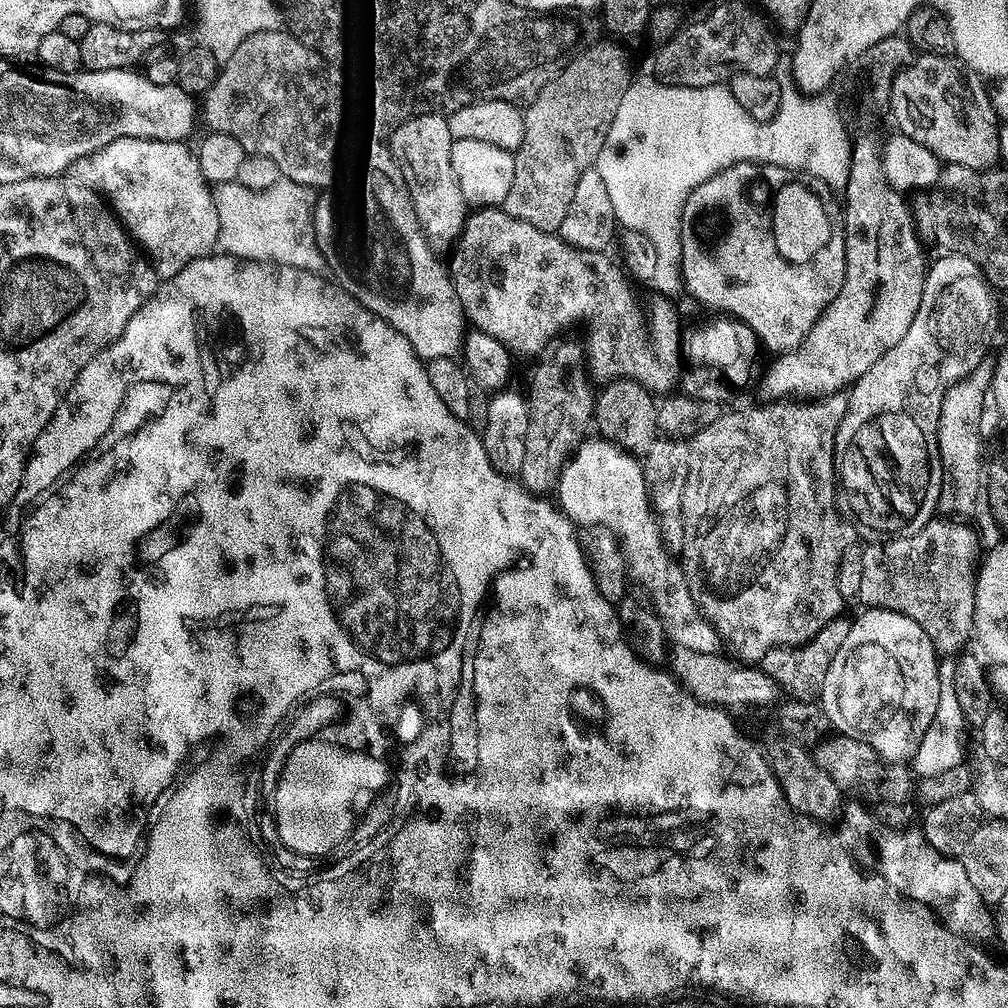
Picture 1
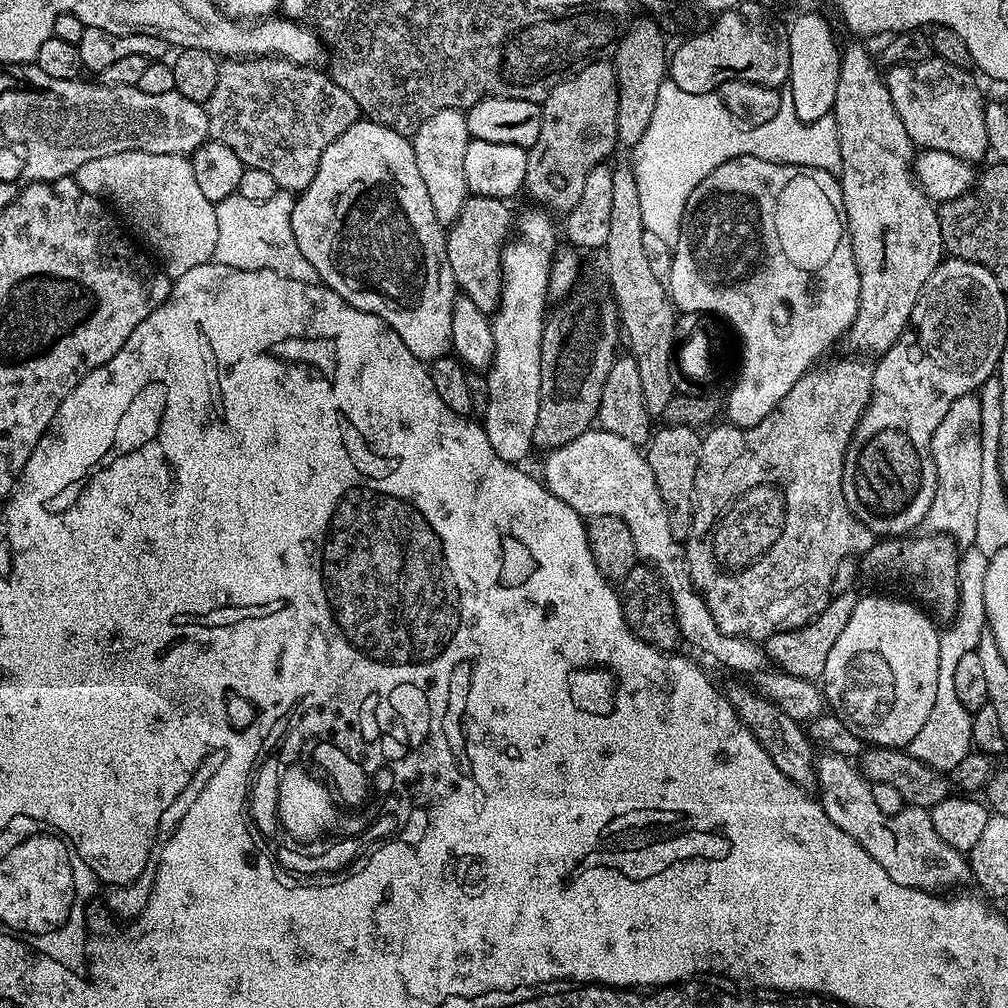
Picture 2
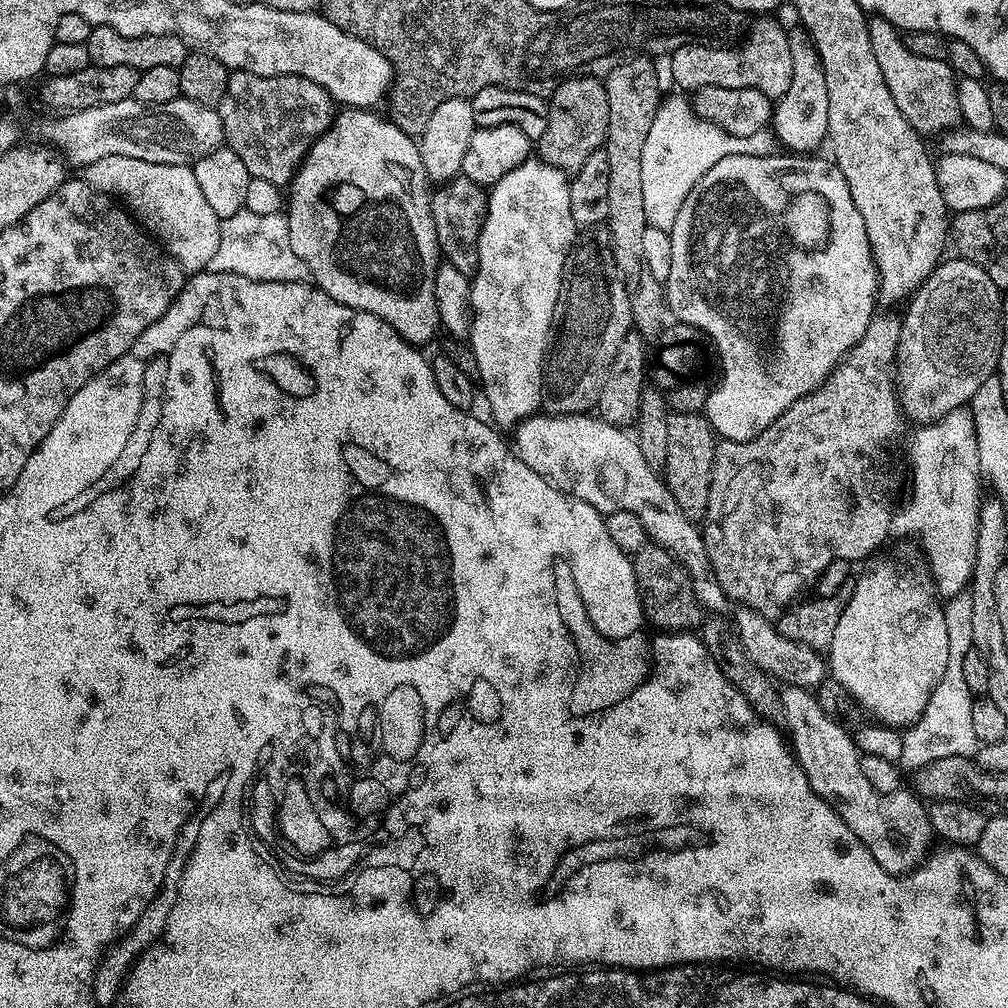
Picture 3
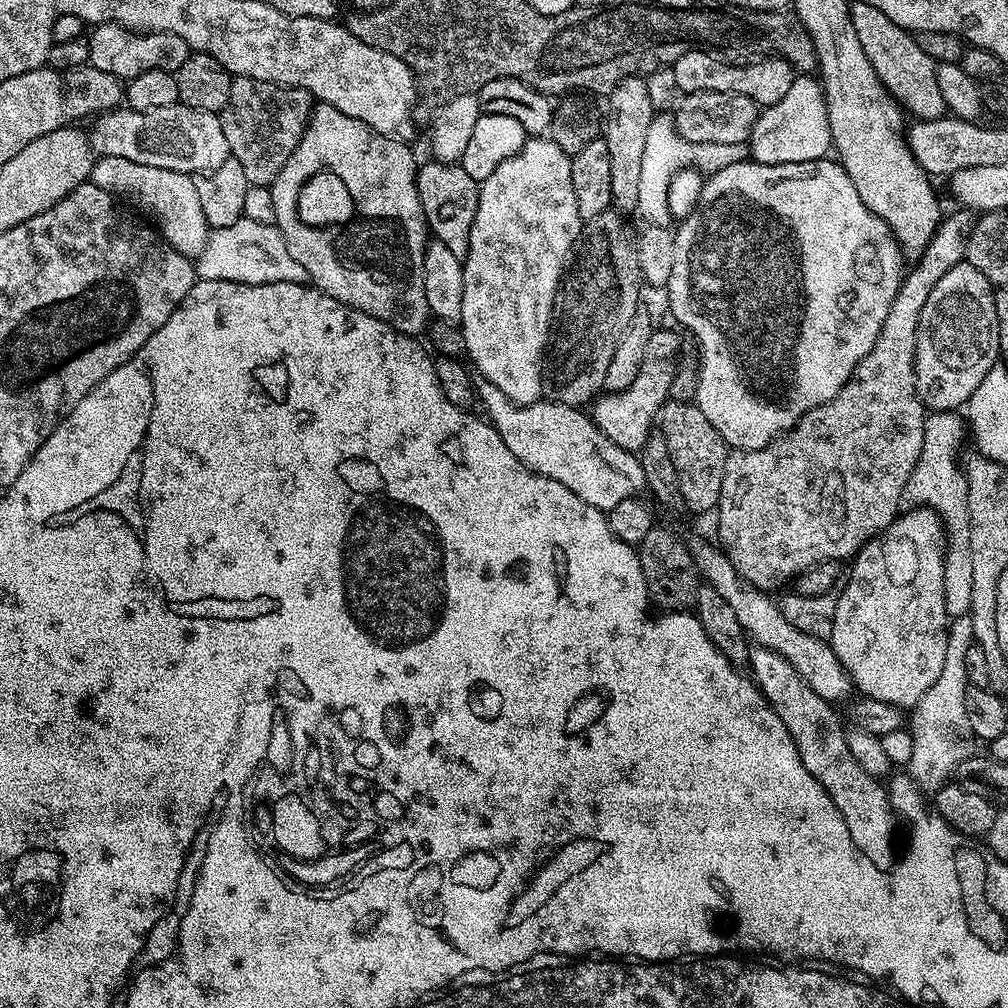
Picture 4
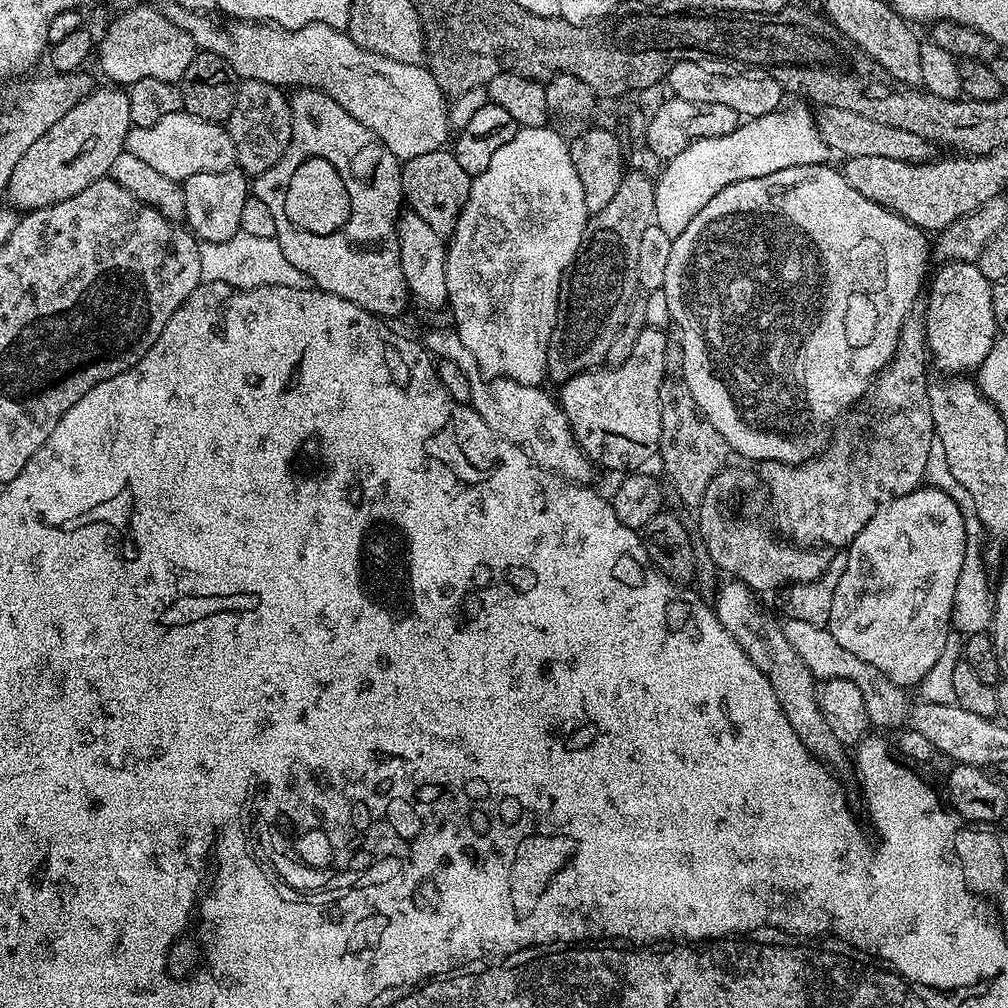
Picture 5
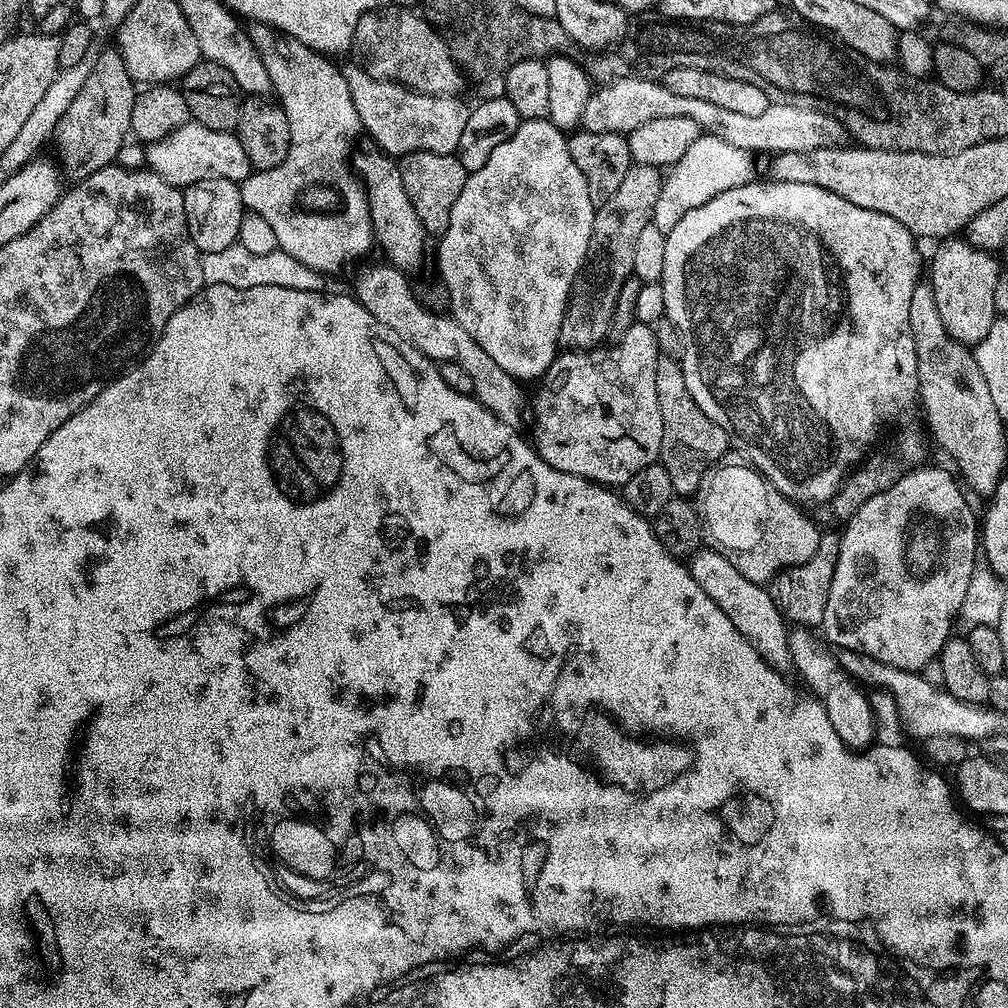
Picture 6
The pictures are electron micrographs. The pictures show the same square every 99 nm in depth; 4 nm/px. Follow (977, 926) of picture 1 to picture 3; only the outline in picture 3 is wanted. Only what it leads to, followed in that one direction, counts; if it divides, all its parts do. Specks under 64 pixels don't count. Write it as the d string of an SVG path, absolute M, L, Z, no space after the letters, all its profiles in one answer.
M785 687L780 701L782 724L788 727L786 736L791 751L813 790L839 814L850 830L854 830L854 834L858 834L882 870L901 878L916 871L928 860L928 847L934 841L925 801L912 790L878 794L878 790L870 786L866 774L862 774L861 755L856 751L851 731L847 727L844 729L839 719L827 716L809 689Z

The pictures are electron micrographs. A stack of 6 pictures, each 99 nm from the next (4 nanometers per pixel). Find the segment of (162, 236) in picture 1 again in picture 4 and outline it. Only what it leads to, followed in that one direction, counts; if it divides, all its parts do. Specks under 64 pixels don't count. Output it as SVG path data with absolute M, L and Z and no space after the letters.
M97 155L92 162L90 183L106 190L111 196L125 196L129 205L137 204L145 208L153 216L151 219L156 231L183 256L195 258L202 254L210 229L206 214L202 214L202 202L198 202L198 190L194 190L194 182L189 173L162 170L158 166L142 166L142 162L130 162L130 158Z

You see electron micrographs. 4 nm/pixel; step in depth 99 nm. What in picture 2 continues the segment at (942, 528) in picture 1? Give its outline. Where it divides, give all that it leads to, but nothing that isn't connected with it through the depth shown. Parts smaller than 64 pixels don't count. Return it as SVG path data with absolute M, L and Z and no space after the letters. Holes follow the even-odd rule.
M921 534L911 538L880 538L873 543L869 552L863 553L862 568L872 572L876 564L893 568L904 579L904 584L913 592L911 595L937 621L950 622L956 617L959 608L959 560L961 553L958 545L947 534ZM913 539L913 540L912 540ZM916 596L917 597L916 597ZM920 600L921 601L920 601ZM944 620L944 621L943 621Z

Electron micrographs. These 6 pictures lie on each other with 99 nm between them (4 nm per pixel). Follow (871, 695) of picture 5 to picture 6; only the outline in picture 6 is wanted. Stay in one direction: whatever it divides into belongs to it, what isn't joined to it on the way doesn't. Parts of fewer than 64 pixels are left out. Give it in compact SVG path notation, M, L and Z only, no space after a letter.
M849 648L839 649L838 659L841 666L852 675L853 680L869 689L881 688L892 695L892 700L896 703L896 712L900 715L905 730L910 735L917 736L917 741L923 742L937 734L950 734L961 736L968 742L972 741L971 739L982 742L995 735L1001 727L1001 713L982 704L958 702L954 694L950 694L941 685L931 684L920 672L898 670L898 666L878 662L878 658L870 658L870 654L862 654Z

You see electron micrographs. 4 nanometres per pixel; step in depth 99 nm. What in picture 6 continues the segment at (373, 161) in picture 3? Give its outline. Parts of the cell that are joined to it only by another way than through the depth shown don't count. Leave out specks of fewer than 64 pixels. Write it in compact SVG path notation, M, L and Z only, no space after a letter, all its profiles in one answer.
M253 23L248 28L248 36L262 58L262 66L266 66L271 91L276 91L275 99L286 114L286 122L290 126L290 146L286 150L286 158L278 162L278 166L249 171L247 178L239 181L242 202L247 211L256 212L270 222L274 238L278 238L279 251L290 254L290 258L298 258L302 266L310 266L310 270L315 272L336 272L362 259L374 248L368 193L365 185L354 175L353 165L352 168L348 165L352 143L362 136L350 88L343 71L339 67L336 69L325 53L315 52L290 36L278 35L276 29L268 24Z

